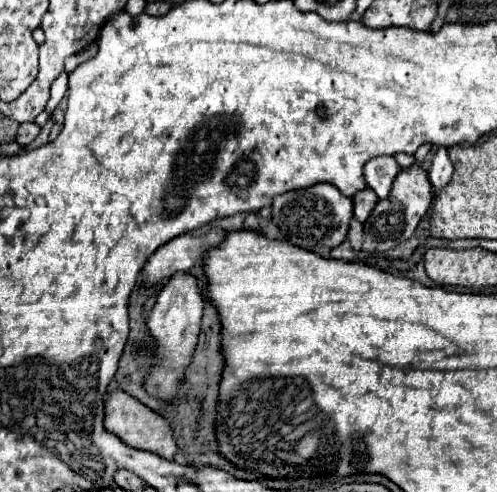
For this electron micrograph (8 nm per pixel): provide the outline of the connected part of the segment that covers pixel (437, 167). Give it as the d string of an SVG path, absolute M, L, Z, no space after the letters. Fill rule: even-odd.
M437 148L437 152L433 156L433 162L431 162L427 174L429 174L429 182L431 182L431 186L435 190L443 188L451 180L453 166L451 166L451 160L447 156L447 148Z

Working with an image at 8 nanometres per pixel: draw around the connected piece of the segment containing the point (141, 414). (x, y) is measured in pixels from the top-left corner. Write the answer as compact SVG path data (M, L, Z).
M123 390L109 392L109 396L105 400L105 430L115 434L117 438L121 438L121 442L125 442L127 446L131 446L135 450L155 452L165 460L173 460L175 448L177 448L173 428L157 412L149 410L145 404L137 402L133 396L125 394Z

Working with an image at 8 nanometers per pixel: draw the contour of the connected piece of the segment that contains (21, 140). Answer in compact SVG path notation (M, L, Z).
M27 122L27 124L19 124L19 130L17 130L17 144L19 146L27 146L27 144L31 144L35 138L37 138L37 134L39 134L39 126L37 124L33 124L33 122Z

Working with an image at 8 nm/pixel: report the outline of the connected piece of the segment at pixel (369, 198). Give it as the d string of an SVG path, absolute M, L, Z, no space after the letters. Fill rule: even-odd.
M365 188L361 192L357 192L353 196L353 206L355 206L355 218L359 222L365 222L373 210L373 206L377 204L377 194L371 190L371 188Z

